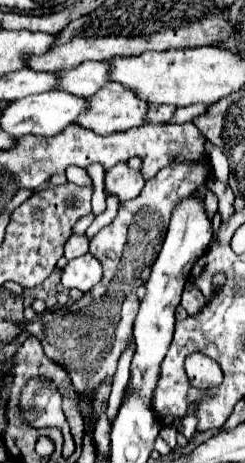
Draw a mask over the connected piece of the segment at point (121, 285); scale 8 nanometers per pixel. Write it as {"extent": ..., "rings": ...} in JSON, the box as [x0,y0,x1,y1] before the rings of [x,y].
{"extent":[21,158,209,408],"rings":[[[203,158],[165,166],[145,182],[145,188],[135,200],[119,204],[115,220],[99,230],[89,242],[89,252],[103,266],[101,282],[79,302],[67,304],[61,310],[47,310],[39,320],[25,322],[21,326],[21,330],[41,340],[49,358],[65,366],[73,386],[79,392],[79,408],[89,408],[89,402],[83,398],[85,390],[95,394],[105,378],[115,376],[117,360],[131,338],[133,320],[139,308],[135,292],[149,278],[153,260],[161,250],[169,226],[171,210],[175,208],[177,200],[189,196],[193,190],[207,182],[209,164],[209,158]]]}

